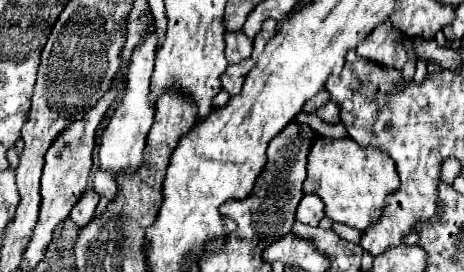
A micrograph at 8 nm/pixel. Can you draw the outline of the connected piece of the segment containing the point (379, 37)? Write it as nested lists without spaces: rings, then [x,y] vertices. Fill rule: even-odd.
[[[387,20],[376,26],[372,34],[368,34],[368,38],[356,48],[356,54],[380,66],[394,68],[402,74],[404,82],[412,82],[416,70],[416,56],[405,39],[405,34]]]

